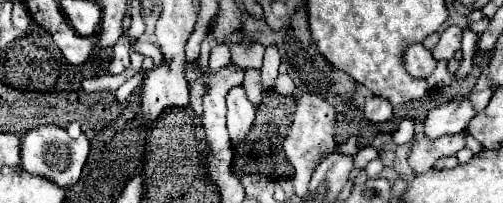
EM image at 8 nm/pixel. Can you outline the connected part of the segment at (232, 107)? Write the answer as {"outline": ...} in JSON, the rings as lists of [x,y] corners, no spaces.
{"outline":[[[241,86],[235,90],[229,90],[227,94],[227,128],[231,136],[231,144],[237,148],[247,140],[247,134],[251,130],[251,124],[255,120],[255,106],[245,96],[245,90]]]}

